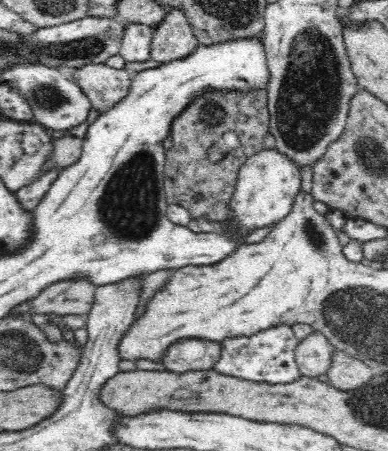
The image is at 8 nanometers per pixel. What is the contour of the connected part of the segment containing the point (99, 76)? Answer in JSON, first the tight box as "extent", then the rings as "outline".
{"extent":[72,63,132,113],"outline":[[[106,63],[89,64],[76,68],[72,78],[92,102],[92,108],[101,113],[113,108],[128,95],[132,82],[125,69],[116,70]]]}

